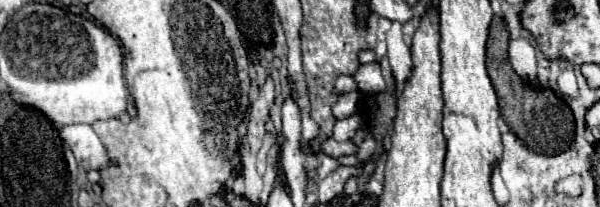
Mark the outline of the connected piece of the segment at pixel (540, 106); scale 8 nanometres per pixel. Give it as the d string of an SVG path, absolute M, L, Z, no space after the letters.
M493 16L491 30L489 30L489 40L487 40L487 72L493 82L493 88L499 98L499 108L501 108L501 118L507 122L507 126L521 138L527 140L527 144L533 150L543 150L545 152L545 132L549 130L549 154L557 154L569 148L573 142L573 130L575 130L575 118L567 102L557 96L557 92L541 86L531 86L523 78L515 74L515 70L509 64L509 54L507 54L507 26L501 16Z

